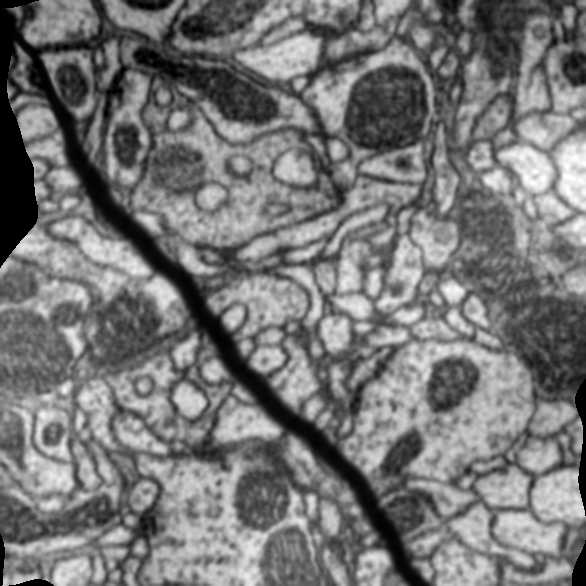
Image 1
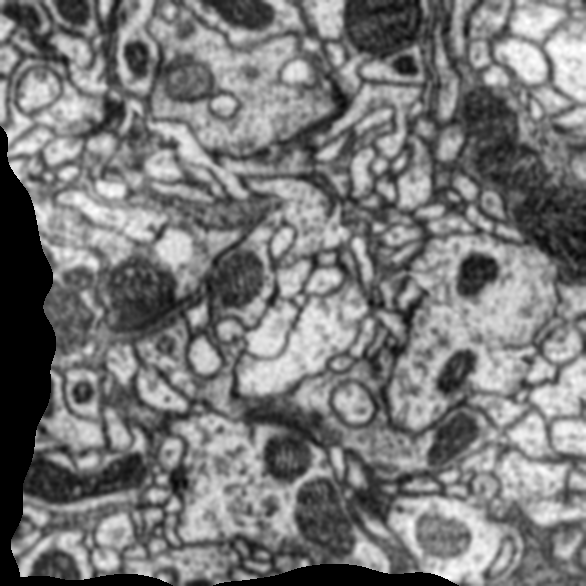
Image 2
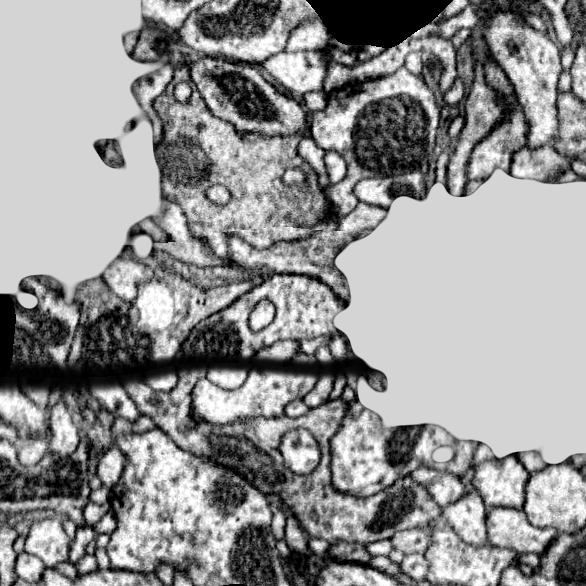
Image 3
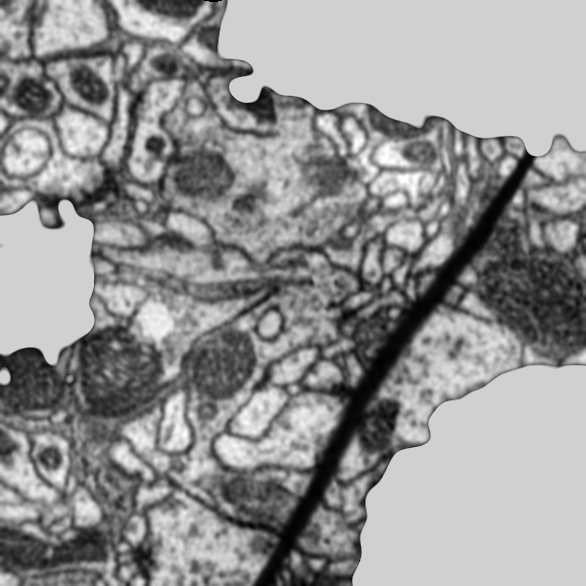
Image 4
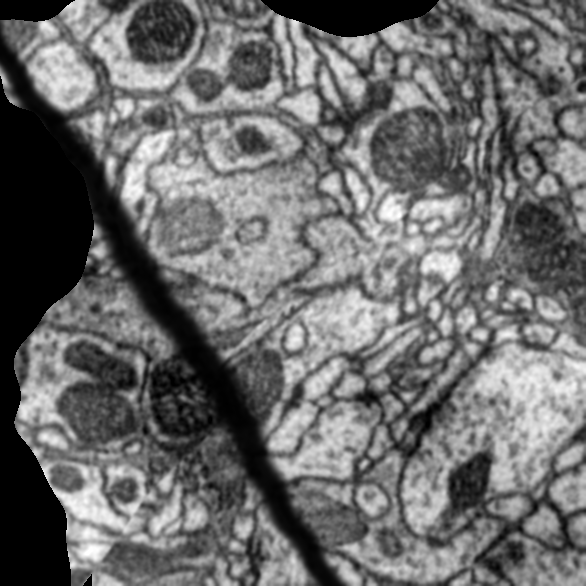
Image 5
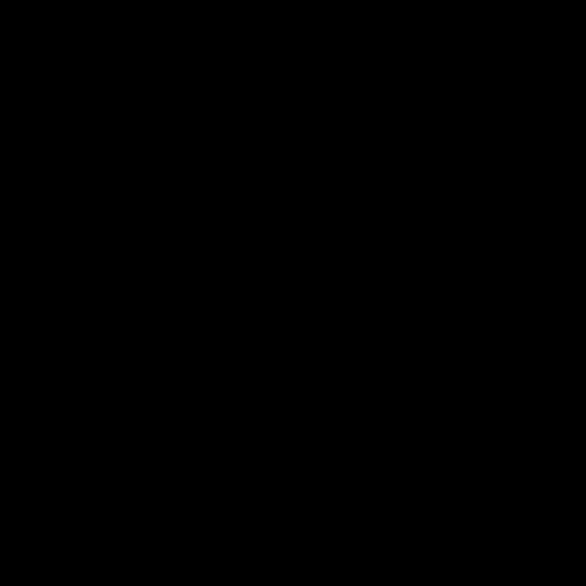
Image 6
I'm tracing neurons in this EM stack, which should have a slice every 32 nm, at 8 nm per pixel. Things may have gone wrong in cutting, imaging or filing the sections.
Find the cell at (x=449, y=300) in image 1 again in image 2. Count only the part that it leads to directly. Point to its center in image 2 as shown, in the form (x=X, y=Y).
(x=466, y=185)

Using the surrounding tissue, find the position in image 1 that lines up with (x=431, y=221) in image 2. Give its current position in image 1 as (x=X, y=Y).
(x=411, y=324)

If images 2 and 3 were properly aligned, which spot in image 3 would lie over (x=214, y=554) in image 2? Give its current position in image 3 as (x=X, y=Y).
(x=139, y=581)

